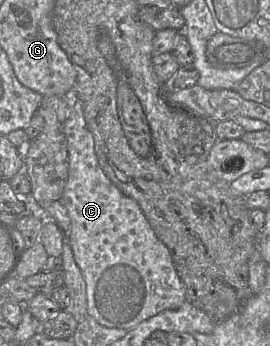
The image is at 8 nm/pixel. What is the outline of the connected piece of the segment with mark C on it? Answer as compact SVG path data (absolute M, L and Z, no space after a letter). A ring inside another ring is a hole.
M72 98L68 105L68 117L62 126L63 132L67 140L67 149L69 156L68 177L64 190L61 196L61 201L65 206L68 216L70 218L70 230L67 234L70 247L73 251L74 259L79 269L81 270L85 284L87 296L87 315L93 317L100 325L108 328L119 328L130 330L140 324L142 321L149 319L165 310L177 309L186 301L185 286L180 280L177 271L173 265L171 253L166 245L161 242L155 235L148 220L146 219L143 211L137 201L124 195L104 174L101 169L95 153L95 143L93 134L88 129L86 120L84 118L84 111L82 102L77 98Z

